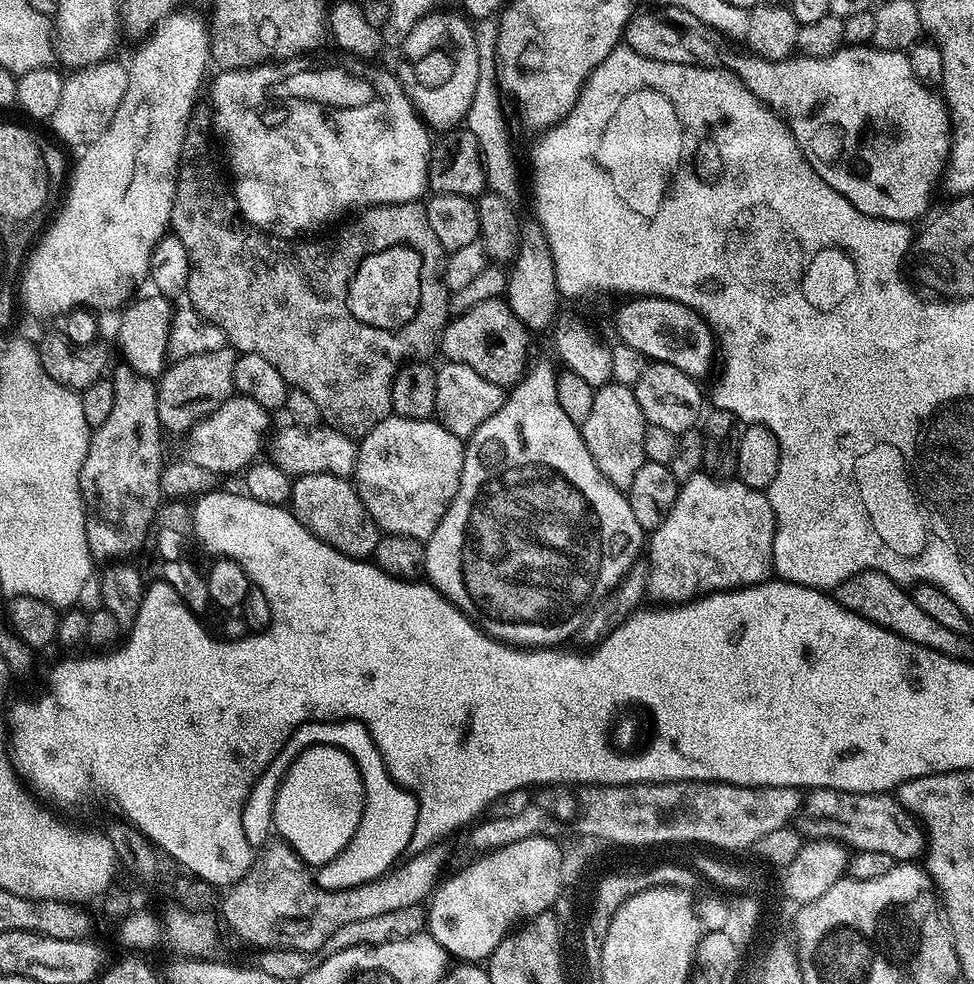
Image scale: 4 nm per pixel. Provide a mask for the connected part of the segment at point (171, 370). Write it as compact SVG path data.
M231 346L210 350L206 354L194 354L190 358L169 363L164 375L159 377L156 397L161 429L180 432L192 429L205 416L219 408L234 394L234 366L237 351Z

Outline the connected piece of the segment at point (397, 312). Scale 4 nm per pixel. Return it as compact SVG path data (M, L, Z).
M396 240L396 244L384 244L384 248L364 252L352 264L348 280L344 280L344 312L360 328L380 332L380 324L392 324L392 336L400 336L396 324L416 324L420 320L420 308L424 308L424 252L416 244Z

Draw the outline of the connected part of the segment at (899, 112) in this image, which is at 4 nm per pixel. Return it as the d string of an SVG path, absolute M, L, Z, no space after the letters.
M845 46L826 58L810 58L800 56L786 60L763 60L755 54L743 54L736 60L735 71L739 74L744 84L756 97L768 105L781 120L787 123L796 140L796 145L804 151L804 157L810 162L814 171L823 178L838 194L842 194L847 203L853 204L862 214L874 218L886 218L894 222L908 224L916 220L928 208L928 199L932 191L938 188L947 163L948 149L952 145L952 129L948 109L941 97L933 89L926 87L918 78L914 78L914 70L910 70L910 62L904 52L891 52L871 46Z

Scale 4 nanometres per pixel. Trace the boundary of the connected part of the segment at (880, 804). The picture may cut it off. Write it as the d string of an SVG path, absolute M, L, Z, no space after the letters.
M814 788L803 797L794 819L801 837L808 840L836 840L849 850L875 850L890 854L898 862L912 862L926 848L921 821L903 808L895 795L883 792L839 792Z

